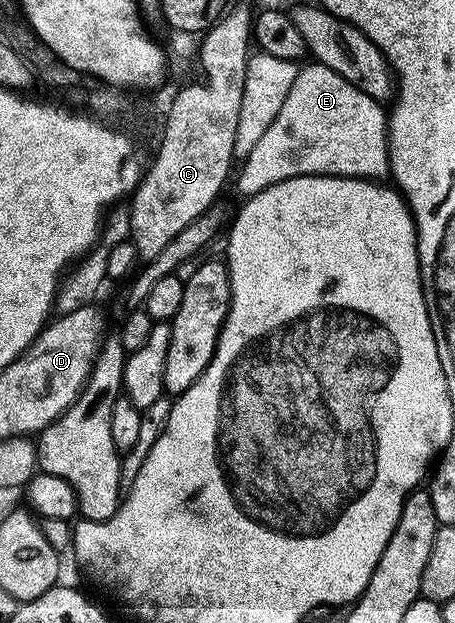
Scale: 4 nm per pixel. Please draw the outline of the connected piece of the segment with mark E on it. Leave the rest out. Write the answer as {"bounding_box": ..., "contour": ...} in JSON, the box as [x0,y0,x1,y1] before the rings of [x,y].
{"bounding_box":[240,64,392,199],"contour":[[[305,64],[299,70],[297,82],[278,119],[243,162],[240,189],[245,198],[251,199],[264,189],[295,177],[358,177],[362,181],[380,183],[385,180],[384,176],[387,178],[391,174],[392,157],[388,154],[390,117],[385,106],[358,91],[358,87],[346,83],[342,75],[330,71],[325,65],[311,64]]]}

